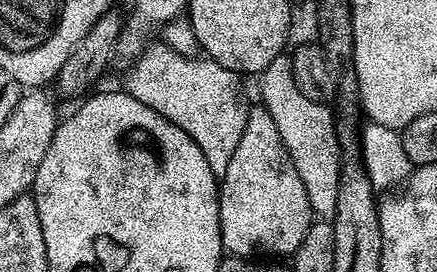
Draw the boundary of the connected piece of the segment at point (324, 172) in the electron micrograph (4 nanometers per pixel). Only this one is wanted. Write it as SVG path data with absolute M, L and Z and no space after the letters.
M284 54L273 58L273 62L269 62L269 66L265 66L265 70L258 73L259 96L263 99L260 101L262 107L267 108L273 117L273 123L281 133L281 142L285 142L285 150L289 150L289 158L293 158L293 166L297 166L301 182L305 182L305 194L309 194L312 213L319 218L331 218L334 217L337 206L341 163L335 116L328 105L313 102L313 98L302 92L290 66L290 55Z

